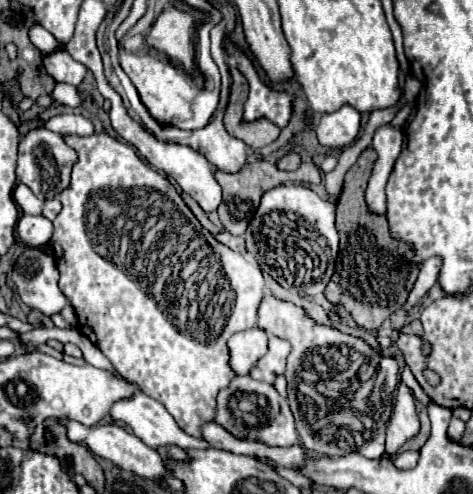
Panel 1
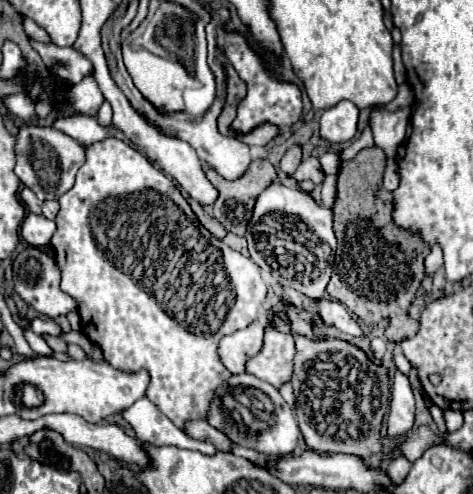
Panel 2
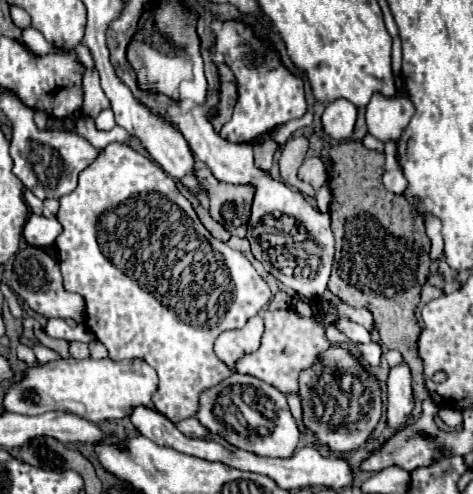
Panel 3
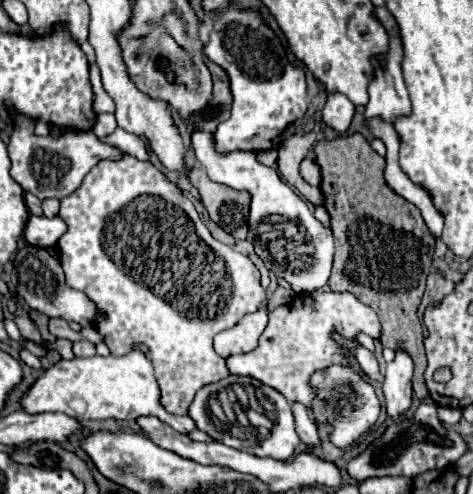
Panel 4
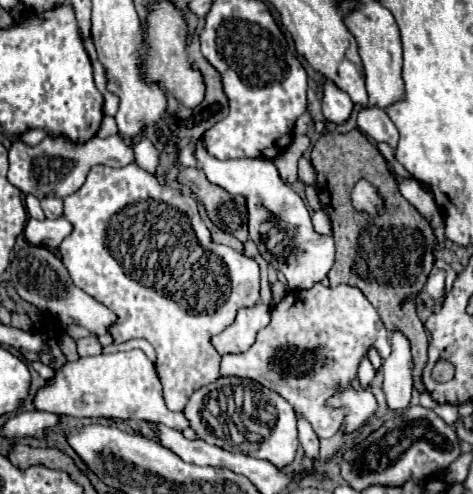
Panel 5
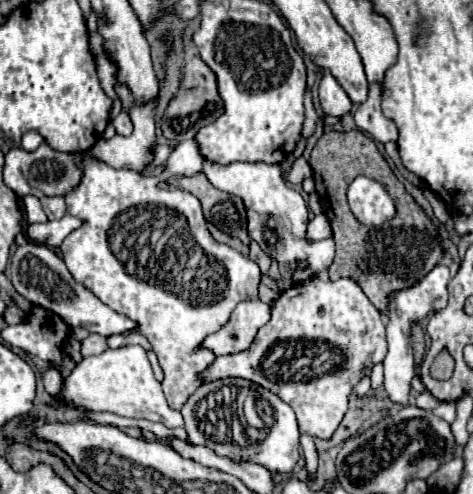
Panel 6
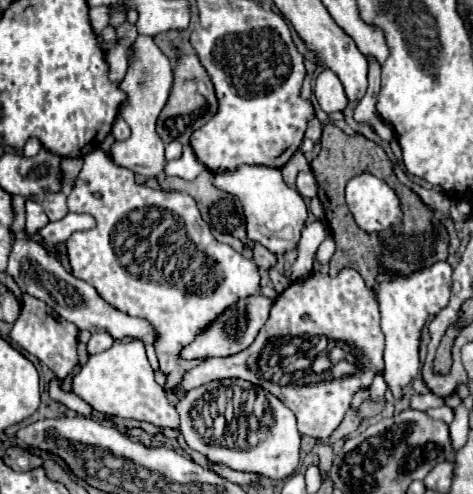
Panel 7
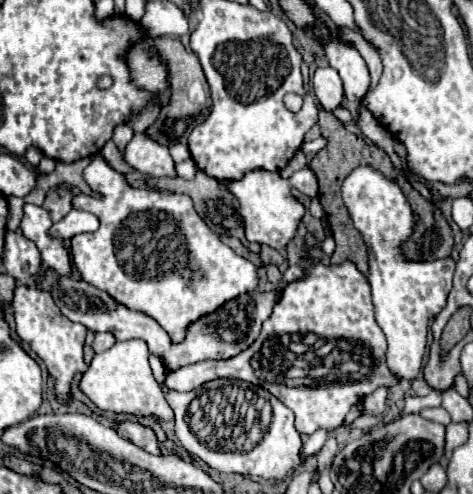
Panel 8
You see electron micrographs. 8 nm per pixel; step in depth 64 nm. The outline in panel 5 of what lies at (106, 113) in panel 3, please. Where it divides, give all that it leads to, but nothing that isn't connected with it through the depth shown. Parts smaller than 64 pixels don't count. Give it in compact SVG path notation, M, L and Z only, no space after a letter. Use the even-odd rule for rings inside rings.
M104 115L100 129L97 132L97 136L107 138L116 134L118 134L118 128L114 117Z

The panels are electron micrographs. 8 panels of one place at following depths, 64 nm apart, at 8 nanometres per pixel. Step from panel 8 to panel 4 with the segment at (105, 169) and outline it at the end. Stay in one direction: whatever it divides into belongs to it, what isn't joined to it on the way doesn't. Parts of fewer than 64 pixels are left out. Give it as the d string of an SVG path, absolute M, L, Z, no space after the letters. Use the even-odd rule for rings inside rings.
M124 154L120 160L100 160L100 164L96 164L84 176L84 182L80 184L80 188L76 192L72 192L70 196L60 200L60 214L58 216L68 226L66 234L58 240L58 248L60 248L60 256L62 256L60 262L62 262L62 268L64 268L64 274L66 274L66 284L74 290L84 292L96 304L96 310L98 310L100 316L98 316L94 326L102 334L106 346L110 348L110 352L114 356L124 356L124 354L132 352L136 346L144 344L148 348L146 356L154 364L154 370L156 370L156 376L158 376L158 384L160 384L160 392L162 392L160 404L166 408L166 412L172 412L172 414L178 414L178 416L188 414L188 408L190 408L196 392L202 386L214 384L216 380L222 380L224 376L230 376L226 360L222 360L218 354L214 354L214 348L212 348L214 336L222 330L234 328L248 312L256 312L268 300L266 290L260 286L260 274L258 274L256 266L252 264L252 260L248 256L244 256L244 254L232 250L230 246L212 238L208 228L202 224L194 204L180 192L180 188L174 182L170 182L162 174L162 170L158 170L152 162L138 160L130 154Z

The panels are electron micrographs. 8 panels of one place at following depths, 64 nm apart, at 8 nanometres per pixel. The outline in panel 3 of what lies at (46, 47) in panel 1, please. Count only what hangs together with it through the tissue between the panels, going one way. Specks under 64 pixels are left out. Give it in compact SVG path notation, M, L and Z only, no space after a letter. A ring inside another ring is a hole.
M12 6L12 8L10 8L10 12L12 12L12 20L14 20L14 24L16 24L16 26L20 26L20 28L30 28L30 26L32 26L30 16L28 16L22 8Z

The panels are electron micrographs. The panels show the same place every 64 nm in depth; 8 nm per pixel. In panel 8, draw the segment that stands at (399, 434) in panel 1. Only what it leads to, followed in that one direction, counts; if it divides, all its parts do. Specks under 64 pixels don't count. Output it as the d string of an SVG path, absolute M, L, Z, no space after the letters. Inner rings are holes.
M360 166L352 170L352 174L342 184L342 198L354 226L368 244L368 282L376 306L376 322L388 340L388 368L398 380L414 380L422 368L428 322L446 304L448 292L452 290L456 262L452 258L434 262L408 262L402 256L400 244L412 234L416 216L412 214L400 186L386 180L374 168Z

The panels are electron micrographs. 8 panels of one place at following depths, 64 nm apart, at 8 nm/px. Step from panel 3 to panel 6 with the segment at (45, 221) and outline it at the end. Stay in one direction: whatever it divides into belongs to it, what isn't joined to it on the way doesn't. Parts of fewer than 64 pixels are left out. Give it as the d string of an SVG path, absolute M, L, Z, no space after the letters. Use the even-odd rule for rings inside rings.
M64 216L60 220L50 220L50 222L44 222L44 224L28 224L26 226L26 236L36 242L36 244L44 244L44 246L60 246L62 240L80 226L82 222L74 216Z

